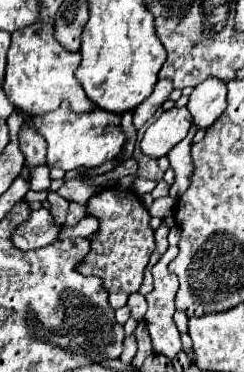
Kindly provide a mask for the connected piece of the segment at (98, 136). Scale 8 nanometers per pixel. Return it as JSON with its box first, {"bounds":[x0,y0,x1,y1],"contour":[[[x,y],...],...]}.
{"bounds":[30,102,126,170],"contour":[[[62,102],[58,110],[52,110],[48,114],[32,116],[30,126],[48,142],[48,166],[56,166],[62,170],[96,168],[108,160],[114,160],[126,140],[118,114],[102,112],[98,108],[84,114],[76,114],[70,110],[68,102]]]}

